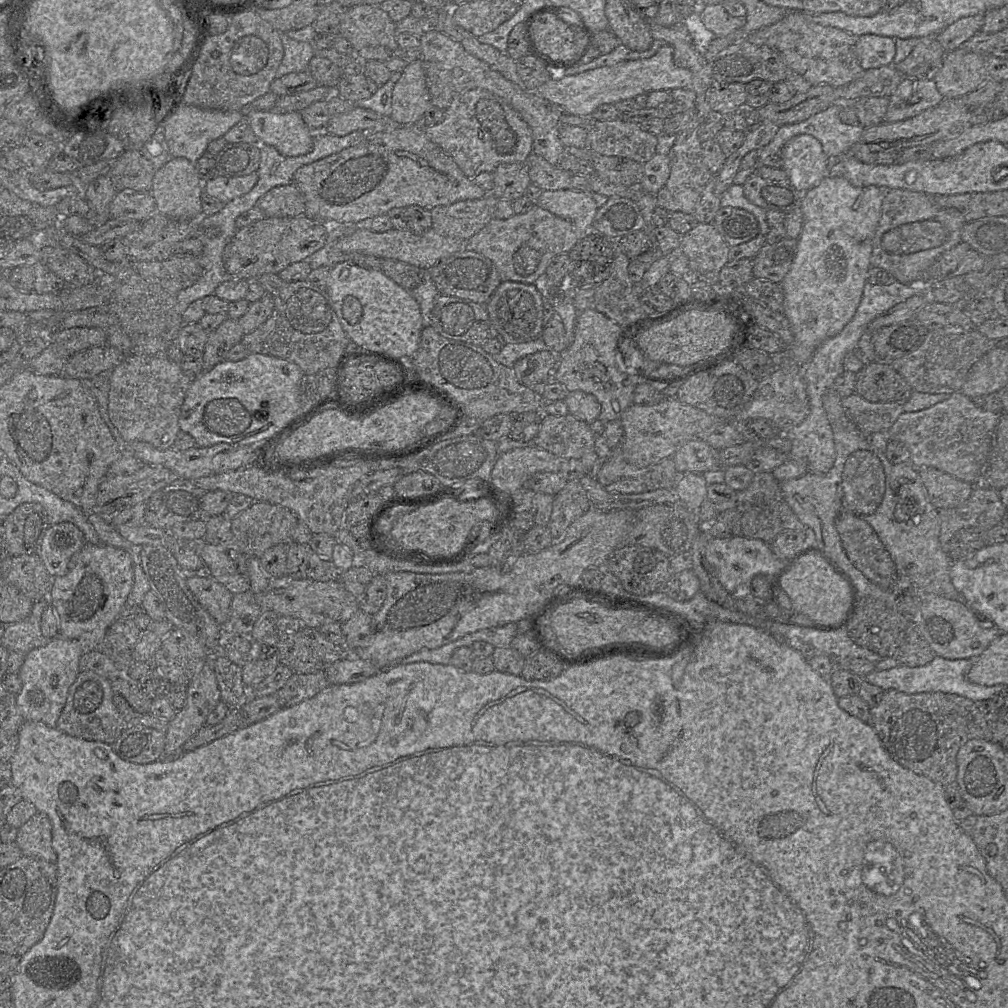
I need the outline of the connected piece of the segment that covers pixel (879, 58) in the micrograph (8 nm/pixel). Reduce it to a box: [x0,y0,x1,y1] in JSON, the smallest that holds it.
[855,34,895,70]

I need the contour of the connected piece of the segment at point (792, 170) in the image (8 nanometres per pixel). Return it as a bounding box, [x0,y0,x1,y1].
[780,134,829,193]

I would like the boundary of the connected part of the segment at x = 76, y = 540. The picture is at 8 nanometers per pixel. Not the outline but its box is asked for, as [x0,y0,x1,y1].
[40,522,86,577]

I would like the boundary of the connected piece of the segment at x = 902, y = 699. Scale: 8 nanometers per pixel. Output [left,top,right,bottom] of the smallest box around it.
[867,689,988,787]

